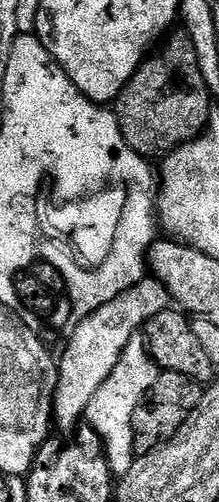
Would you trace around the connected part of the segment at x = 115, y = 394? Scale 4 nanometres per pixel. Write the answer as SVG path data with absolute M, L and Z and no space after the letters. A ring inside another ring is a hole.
M136 336L125 347L124 361L117 362L90 401L86 416L87 426L95 429L104 443L104 452L113 476L119 477L130 473L134 458L134 440L132 438L132 418L141 403L142 397L154 385L159 375L159 367L151 360L147 344ZM126 361L126 363L124 363Z

